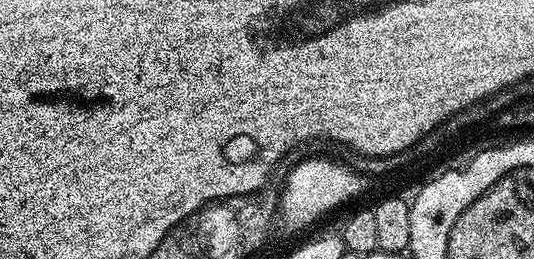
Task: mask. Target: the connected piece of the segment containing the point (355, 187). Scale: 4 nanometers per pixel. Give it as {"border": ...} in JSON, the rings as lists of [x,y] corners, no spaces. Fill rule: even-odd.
{"border":[[[312,157],[296,165],[294,163],[285,176],[279,194],[280,221],[288,230],[300,231],[346,201],[364,194],[370,183],[372,181],[368,175],[326,157]]]}

